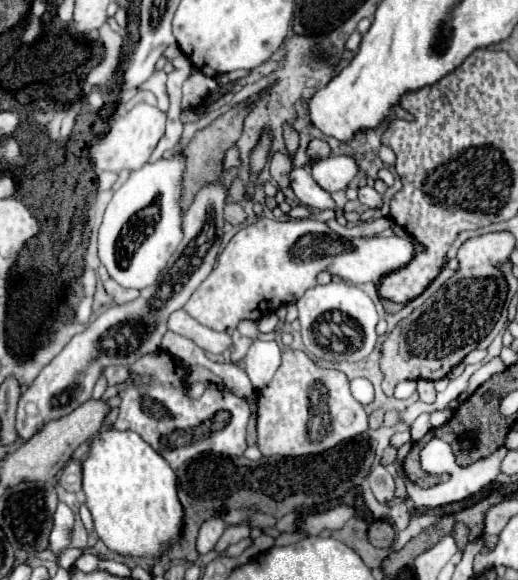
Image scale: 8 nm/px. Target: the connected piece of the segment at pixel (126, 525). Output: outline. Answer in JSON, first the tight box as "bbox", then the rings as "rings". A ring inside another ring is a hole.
{"bbox":[82,428,182,558],"rings":[[[108,428],[108,430],[102,430],[98,432],[92,442],[90,442],[90,448],[88,448],[88,454],[86,454],[86,460],[82,460],[82,490],[84,490],[84,496],[86,496],[86,506],[94,518],[94,532],[98,534],[98,538],[114,552],[118,554],[124,554],[124,556],[150,556],[150,558],[158,558],[168,542],[174,542],[180,532],[182,532],[182,504],[176,496],[176,474],[174,470],[168,466],[168,462],[158,456],[158,452],[154,452],[154,448],[150,448],[150,444],[146,444],[142,440],[142,436],[138,436],[136,432],[122,432],[122,430],[116,430],[116,428]]]}

